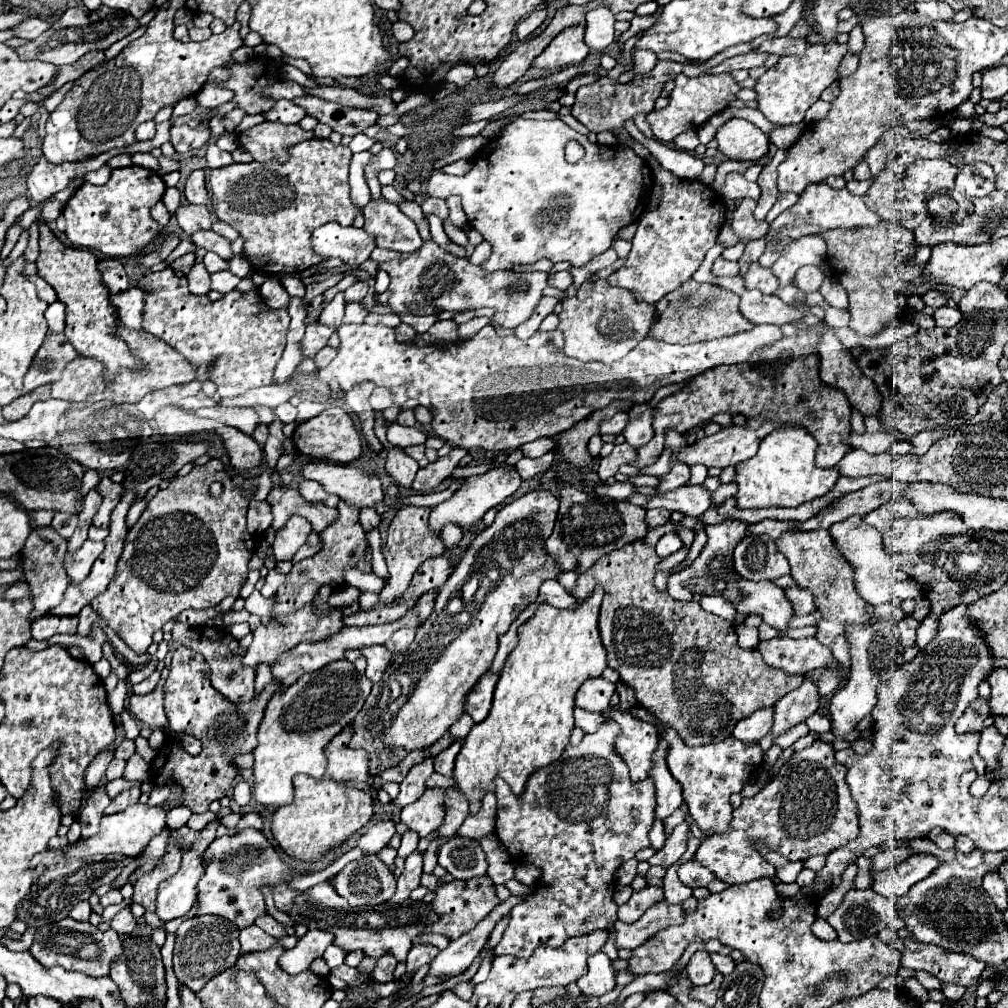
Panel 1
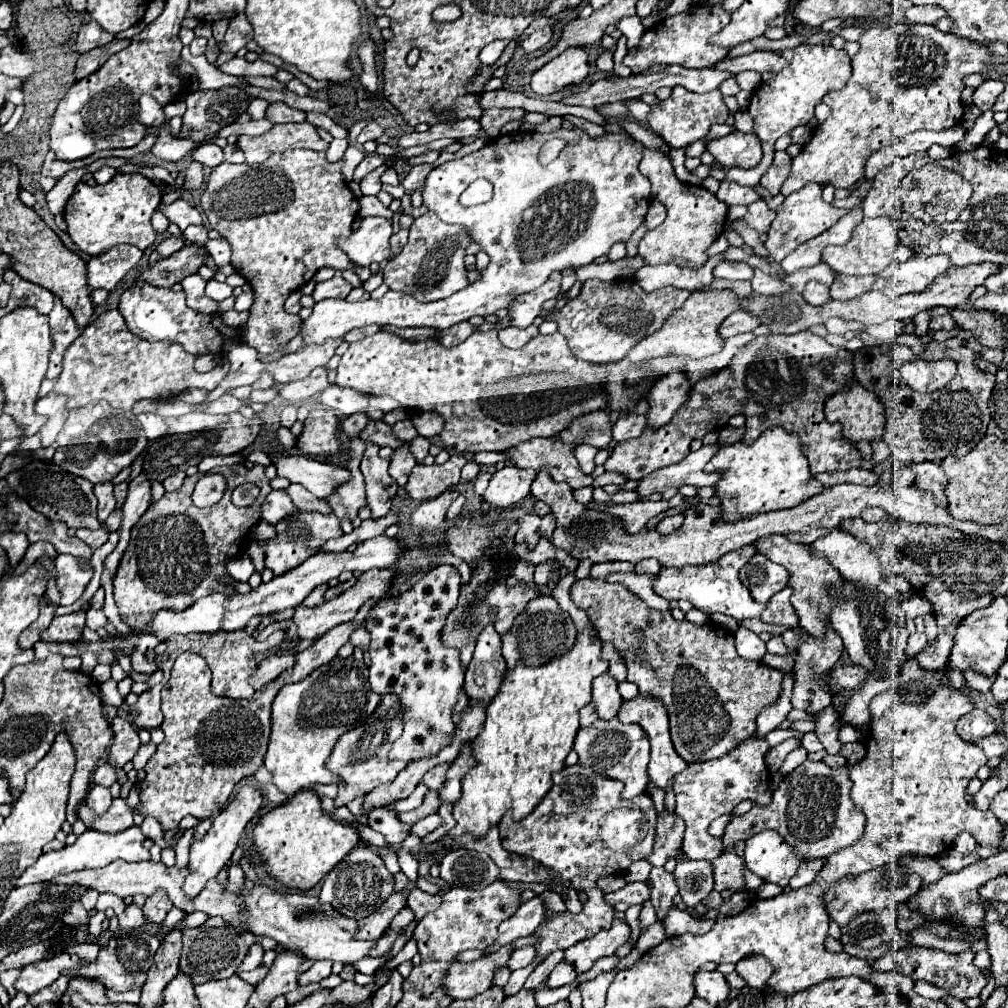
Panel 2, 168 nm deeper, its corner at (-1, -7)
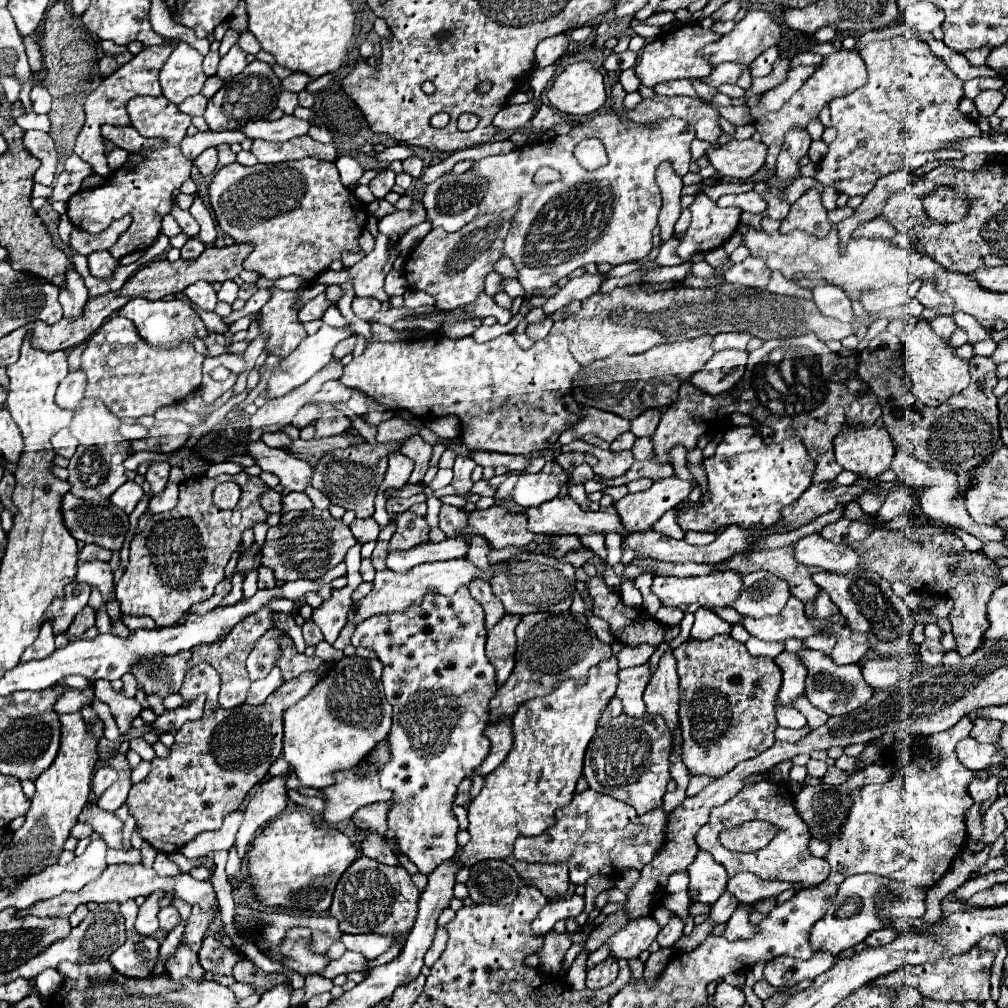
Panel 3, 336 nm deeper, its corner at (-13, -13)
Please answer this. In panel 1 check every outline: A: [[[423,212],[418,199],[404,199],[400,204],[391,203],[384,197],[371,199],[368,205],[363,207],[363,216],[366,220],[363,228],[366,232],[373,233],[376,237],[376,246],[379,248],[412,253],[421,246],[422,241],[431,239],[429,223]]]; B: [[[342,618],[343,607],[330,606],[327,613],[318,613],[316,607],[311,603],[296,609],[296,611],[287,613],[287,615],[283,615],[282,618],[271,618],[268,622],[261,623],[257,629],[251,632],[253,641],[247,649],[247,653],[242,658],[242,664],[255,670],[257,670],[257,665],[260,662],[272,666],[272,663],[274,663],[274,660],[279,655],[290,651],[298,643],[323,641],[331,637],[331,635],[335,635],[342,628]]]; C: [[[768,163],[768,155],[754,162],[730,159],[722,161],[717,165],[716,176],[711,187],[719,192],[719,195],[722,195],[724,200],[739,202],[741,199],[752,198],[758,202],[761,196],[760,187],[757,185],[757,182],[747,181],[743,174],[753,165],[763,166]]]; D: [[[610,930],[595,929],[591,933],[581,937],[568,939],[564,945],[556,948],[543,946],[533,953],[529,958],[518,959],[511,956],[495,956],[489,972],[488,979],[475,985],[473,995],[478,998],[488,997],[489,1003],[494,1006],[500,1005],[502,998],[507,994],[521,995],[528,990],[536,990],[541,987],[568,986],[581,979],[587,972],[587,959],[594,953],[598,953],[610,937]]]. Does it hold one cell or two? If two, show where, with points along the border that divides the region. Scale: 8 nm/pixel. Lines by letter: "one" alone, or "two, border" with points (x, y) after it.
A: two, border (398, 204), (397, 206), (415, 225), (417, 232), (423, 240)
B: one
C: two, border (742, 174), (731, 171), (724, 178), (720, 191)
D: one

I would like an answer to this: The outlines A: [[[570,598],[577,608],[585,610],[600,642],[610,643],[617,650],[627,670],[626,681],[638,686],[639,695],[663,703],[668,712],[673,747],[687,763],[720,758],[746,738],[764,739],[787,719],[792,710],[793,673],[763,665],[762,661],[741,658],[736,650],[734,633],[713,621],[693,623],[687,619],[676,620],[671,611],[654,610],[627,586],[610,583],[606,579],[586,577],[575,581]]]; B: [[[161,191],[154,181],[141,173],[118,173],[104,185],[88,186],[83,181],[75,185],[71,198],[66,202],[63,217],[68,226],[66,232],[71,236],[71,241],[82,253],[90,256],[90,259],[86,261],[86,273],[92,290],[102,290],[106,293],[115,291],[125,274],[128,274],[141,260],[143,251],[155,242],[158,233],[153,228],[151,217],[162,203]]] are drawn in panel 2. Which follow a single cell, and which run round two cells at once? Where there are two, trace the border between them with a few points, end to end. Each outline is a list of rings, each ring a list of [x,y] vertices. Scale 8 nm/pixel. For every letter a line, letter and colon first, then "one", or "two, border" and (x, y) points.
A: two, border (785, 673), (781, 682), (782, 690), (776, 702), (767, 705), (756, 716), (752, 736)
B: two, border (142, 251), (131, 243), (123, 243), (114, 245), (105, 252), (90, 257)

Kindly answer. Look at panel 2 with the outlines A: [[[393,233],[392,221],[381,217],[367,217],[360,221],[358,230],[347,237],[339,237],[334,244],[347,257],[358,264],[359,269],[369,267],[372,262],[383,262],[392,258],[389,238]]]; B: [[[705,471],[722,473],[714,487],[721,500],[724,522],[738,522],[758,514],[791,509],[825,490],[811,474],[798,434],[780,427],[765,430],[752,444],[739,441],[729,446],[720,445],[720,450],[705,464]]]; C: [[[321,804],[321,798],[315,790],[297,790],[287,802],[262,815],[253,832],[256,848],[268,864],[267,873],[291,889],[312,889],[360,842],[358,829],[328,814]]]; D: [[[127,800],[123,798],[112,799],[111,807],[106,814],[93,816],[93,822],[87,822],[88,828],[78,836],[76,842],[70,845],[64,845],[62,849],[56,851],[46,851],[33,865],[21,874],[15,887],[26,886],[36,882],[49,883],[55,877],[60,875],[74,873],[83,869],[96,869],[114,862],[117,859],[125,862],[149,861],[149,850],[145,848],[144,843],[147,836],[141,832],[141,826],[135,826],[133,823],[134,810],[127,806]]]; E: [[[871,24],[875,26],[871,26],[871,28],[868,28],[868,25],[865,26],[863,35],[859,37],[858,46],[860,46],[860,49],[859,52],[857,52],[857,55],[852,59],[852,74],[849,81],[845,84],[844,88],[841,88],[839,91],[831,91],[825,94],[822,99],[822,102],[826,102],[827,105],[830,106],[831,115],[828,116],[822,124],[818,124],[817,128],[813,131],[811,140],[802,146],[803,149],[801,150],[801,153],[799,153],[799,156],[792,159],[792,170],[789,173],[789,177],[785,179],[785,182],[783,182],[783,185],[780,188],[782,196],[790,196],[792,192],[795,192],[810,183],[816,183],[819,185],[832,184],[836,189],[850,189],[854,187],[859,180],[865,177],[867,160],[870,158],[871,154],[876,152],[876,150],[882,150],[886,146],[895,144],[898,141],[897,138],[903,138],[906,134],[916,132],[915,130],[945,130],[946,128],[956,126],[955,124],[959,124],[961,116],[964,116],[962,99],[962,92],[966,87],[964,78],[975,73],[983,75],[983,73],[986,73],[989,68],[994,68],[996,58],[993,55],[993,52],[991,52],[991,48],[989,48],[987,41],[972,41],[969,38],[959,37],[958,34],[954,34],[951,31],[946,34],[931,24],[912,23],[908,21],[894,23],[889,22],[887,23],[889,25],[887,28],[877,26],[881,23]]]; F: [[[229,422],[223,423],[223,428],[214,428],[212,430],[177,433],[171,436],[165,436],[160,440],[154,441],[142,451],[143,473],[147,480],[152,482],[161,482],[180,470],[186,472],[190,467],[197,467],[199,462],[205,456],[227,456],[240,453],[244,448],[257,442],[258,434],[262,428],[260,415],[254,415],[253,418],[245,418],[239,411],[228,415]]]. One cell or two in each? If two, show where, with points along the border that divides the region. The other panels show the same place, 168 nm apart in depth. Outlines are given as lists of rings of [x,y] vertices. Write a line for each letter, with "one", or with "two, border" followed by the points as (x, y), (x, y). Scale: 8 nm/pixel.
A: one
B: one
C: one
D: two, border (133, 824), (118, 832), (101, 832), (96, 829), (87, 828)
E: one
F: one

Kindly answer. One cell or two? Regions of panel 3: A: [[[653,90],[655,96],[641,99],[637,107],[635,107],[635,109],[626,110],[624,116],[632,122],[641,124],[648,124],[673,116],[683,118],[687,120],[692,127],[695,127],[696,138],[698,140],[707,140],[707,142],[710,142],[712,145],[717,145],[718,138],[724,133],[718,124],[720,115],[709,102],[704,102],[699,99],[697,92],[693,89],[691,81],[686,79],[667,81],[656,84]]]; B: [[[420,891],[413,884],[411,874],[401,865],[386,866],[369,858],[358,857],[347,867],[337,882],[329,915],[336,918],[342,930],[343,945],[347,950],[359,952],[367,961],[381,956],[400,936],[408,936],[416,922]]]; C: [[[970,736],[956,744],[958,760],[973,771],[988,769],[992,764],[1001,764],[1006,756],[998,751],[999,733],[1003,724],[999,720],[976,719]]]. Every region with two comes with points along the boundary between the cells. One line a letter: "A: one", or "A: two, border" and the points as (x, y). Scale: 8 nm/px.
A: two, border (655, 94), (667, 96), (686, 95), (698, 98)
B: two, border (342, 933), (376, 933), (387, 935), (392, 941)
C: two, border (970, 735), (979, 742), (995, 744)

